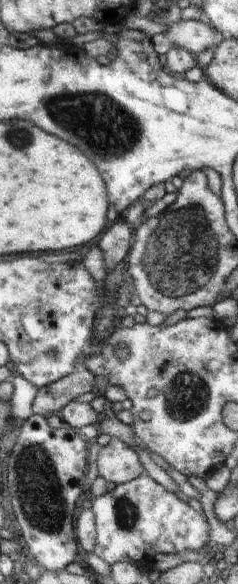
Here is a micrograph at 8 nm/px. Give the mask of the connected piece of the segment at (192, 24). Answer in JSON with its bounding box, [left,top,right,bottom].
[152,19,219,56]

